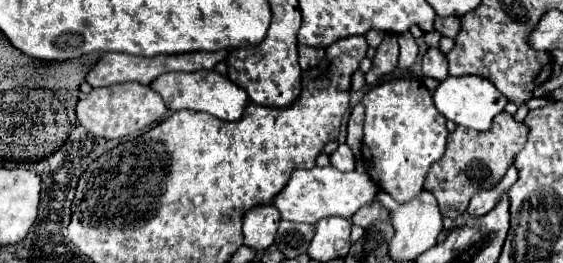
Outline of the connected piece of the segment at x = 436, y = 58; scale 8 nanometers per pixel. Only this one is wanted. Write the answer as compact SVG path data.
M428 48L428 52L422 58L422 70L424 70L424 76L444 80L448 76L448 58L446 58L446 54L440 54L440 48Z

